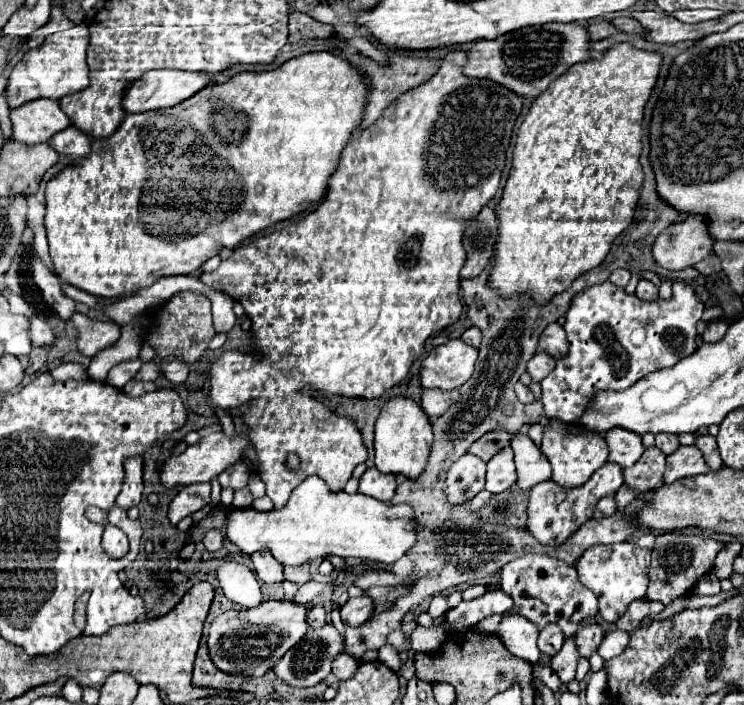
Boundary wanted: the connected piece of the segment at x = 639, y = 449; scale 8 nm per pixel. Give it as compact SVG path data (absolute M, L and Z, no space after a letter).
M611 429L605 437L609 445L609 461L617 463L619 467L631 467L639 461L645 447L641 443L641 435L627 431L627 429Z

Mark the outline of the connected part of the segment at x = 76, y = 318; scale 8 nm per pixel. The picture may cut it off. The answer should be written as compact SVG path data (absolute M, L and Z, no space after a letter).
M75 313L71 321L78 332L79 351L89 357L95 357L99 351L111 347L121 335L121 327L115 321L93 321L81 313Z

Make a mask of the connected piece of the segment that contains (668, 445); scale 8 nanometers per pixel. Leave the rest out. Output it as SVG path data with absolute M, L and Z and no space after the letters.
M661 433L655 437L655 447L659 447L665 455L671 455L677 447L679 447L679 439L677 435L669 435L669 433Z

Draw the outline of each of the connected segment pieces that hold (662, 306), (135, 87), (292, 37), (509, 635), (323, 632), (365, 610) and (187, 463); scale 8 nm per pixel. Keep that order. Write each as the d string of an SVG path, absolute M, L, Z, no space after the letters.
M609 281L587 287L583 293L579 293L573 299L571 309L567 311L567 317L565 317L563 329L567 331L567 339L569 339L569 355L567 359L559 359L555 371L541 381L541 387L543 387L541 401L543 401L545 415L549 419L559 419L563 423L575 423L583 415L595 391L599 389L623 391L633 383L637 383L647 373L659 371L663 367L671 367L679 363L683 357L691 355L697 347L695 323L701 319L703 309L705 305L695 297L691 285L681 281L673 283L673 297L669 301L659 299L655 303L647 303L635 295L627 295L621 287L615 287Z
M179 69L147 71L139 81L131 85L131 89L127 89L123 97L123 107L127 113L173 107L193 97L211 83L215 83L215 77L205 73L191 73Z
M293 11L289 15L289 41L291 43L307 41L307 39L329 39L329 37L335 37L335 29L331 25L323 25L299 11Z
M509 613L501 619L499 627L495 629L493 635L499 635L499 639L503 639L503 645L507 647L507 651L511 651L515 657L527 659L529 663L537 663L539 661L539 649L537 649L537 635L539 629L529 623L527 619Z
M327 623L321 629L309 629L305 633L305 639L301 639L295 647L291 647L279 663L273 667L279 681L291 685L291 687L313 687L319 681L323 681L331 673L333 657L343 651L343 639L339 631L333 627L333 623Z
M365 595L363 597L357 597L357 599L349 599L341 607L341 619L347 625L353 625L353 627L363 625L371 615L373 615L373 601L367 599Z
M209 433L209 435L201 437L195 445L189 445L181 455L171 455L169 459L165 459L163 465L161 465L159 481L167 489L177 487L177 485L191 485L191 483L211 481L215 475L219 475L229 465L239 461L245 455L247 445L249 445L249 439L247 439L245 433L243 435L235 435L233 439L229 439L223 433Z

